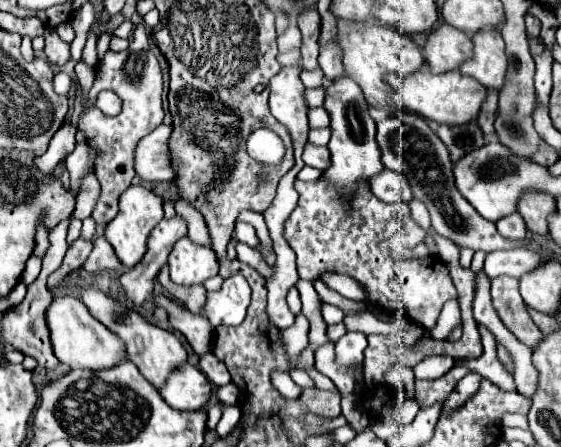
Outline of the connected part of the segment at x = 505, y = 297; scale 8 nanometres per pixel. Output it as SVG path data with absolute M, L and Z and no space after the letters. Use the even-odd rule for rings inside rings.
M497 277L491 281L491 297L493 297L493 307L499 313L501 321L523 341L523 345L535 349L539 343L541 331L539 327L531 321L527 309L523 307L523 299L519 295L519 279L515 277Z

